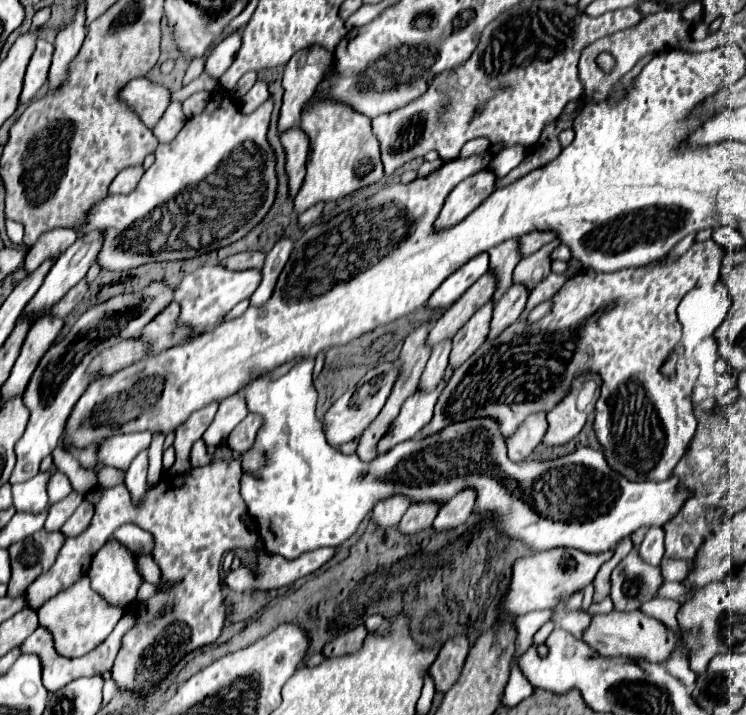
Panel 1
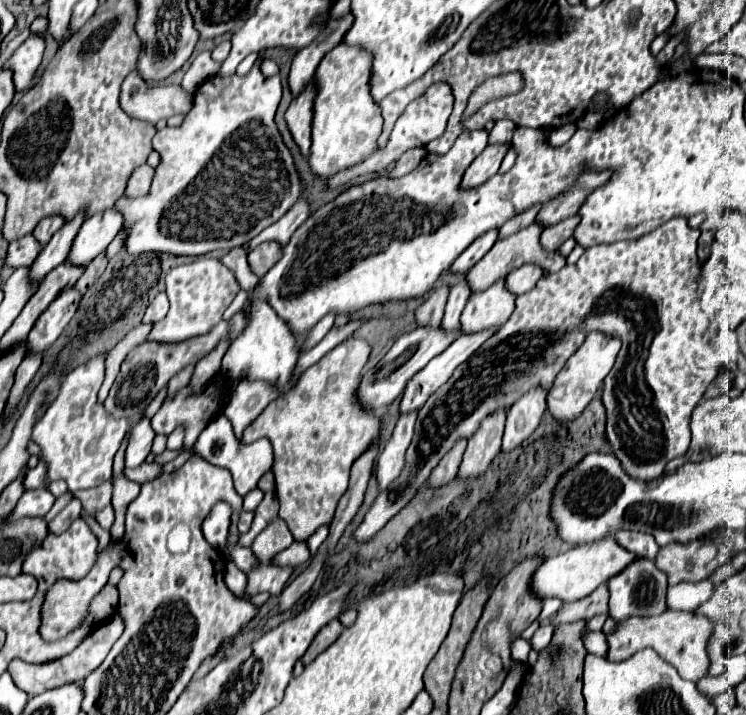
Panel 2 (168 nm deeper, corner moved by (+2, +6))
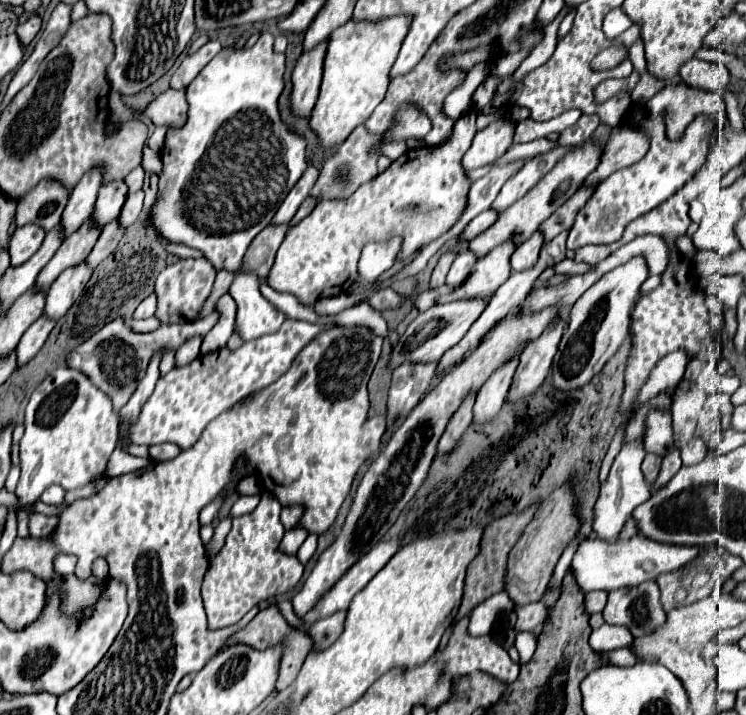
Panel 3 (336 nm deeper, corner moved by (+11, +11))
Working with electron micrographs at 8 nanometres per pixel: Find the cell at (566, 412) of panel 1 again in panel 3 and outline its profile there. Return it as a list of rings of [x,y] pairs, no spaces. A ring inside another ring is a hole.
[[[641,257],[603,275],[587,289],[571,307],[567,329],[561,337],[557,355],[551,365],[551,387],[557,391],[573,391],[587,385],[603,365],[617,353],[629,335],[629,313],[639,297],[639,287],[647,279],[647,265]]]

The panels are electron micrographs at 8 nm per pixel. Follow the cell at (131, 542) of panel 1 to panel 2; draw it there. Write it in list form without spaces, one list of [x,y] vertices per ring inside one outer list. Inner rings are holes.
[[[106,506],[106,508],[98,510],[98,512],[94,514],[94,518],[96,518],[96,522],[98,522],[104,530],[110,530],[110,526],[112,526],[112,522],[114,522],[114,512],[112,512],[112,506]]]

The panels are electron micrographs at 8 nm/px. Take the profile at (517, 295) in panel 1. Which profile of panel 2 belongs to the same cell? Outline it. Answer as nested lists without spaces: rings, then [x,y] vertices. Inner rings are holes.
[[[526,264],[526,266],[520,266],[516,270],[512,270],[508,276],[506,276],[506,286],[510,292],[514,292],[516,296],[520,294],[526,294],[528,290],[534,288],[534,284],[544,276],[544,270],[536,264]]]

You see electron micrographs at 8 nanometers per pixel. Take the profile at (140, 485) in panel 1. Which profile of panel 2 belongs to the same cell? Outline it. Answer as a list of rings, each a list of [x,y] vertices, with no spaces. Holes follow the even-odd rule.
[[[140,414],[136,420],[132,420],[128,446],[126,446],[126,468],[138,468],[146,460],[146,456],[150,454],[154,436],[156,434],[148,418]]]

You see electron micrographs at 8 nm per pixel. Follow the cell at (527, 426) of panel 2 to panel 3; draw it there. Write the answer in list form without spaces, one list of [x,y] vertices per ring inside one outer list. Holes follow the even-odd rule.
[[[555,319],[539,339],[529,343],[519,359],[519,367],[513,377],[513,385],[509,389],[507,401],[521,401],[533,395],[545,381],[551,371],[553,355],[557,353],[559,339],[563,335],[563,319]]]

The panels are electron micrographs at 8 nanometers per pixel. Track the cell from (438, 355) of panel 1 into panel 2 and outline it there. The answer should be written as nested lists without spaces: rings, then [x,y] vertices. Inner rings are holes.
[[[460,280],[456,286],[450,288],[450,296],[448,296],[448,304],[446,304],[446,314],[442,318],[442,326],[446,326],[450,330],[450,326],[460,324],[460,314],[466,306],[468,296],[470,296],[470,286],[468,286],[466,280]]]

